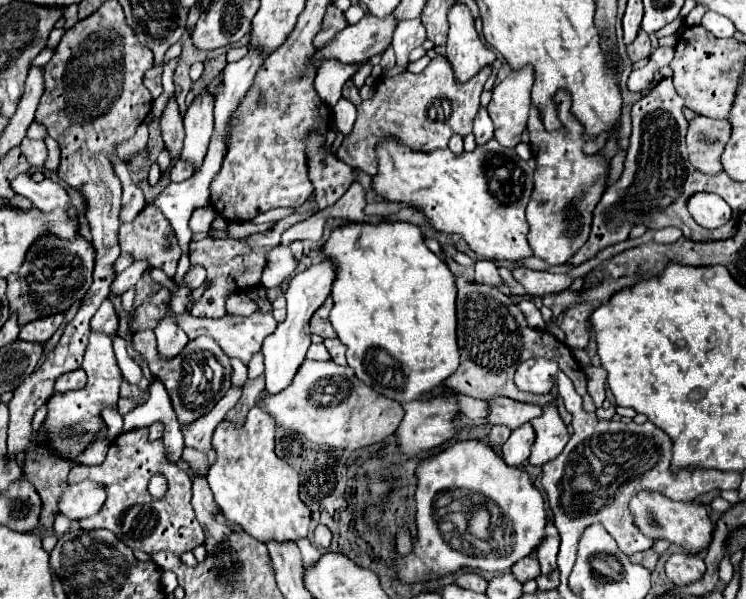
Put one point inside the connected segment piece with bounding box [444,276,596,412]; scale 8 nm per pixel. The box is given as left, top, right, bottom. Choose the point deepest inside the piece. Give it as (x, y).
(491, 331)

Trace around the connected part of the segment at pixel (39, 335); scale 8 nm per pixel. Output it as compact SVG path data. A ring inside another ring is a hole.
M60 312L52 314L52 316L46 316L46 318L38 318L38 320L32 320L24 326L20 326L18 338L28 340L28 342L46 342L58 330L60 324L62 324L62 314Z

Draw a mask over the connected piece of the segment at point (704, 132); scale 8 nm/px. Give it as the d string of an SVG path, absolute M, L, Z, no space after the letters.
M696 116L688 126L688 154L690 164L700 172L714 174L722 170L720 156L730 138L730 122Z

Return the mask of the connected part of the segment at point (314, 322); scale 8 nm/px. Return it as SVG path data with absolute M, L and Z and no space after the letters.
M328 298L328 300L314 312L314 316L312 316L312 320L310 320L310 330L312 330L312 334L318 334L318 336L322 336L322 338L334 338L334 336L336 336L332 324L330 324L330 320L328 320L330 310L332 310L332 300Z

